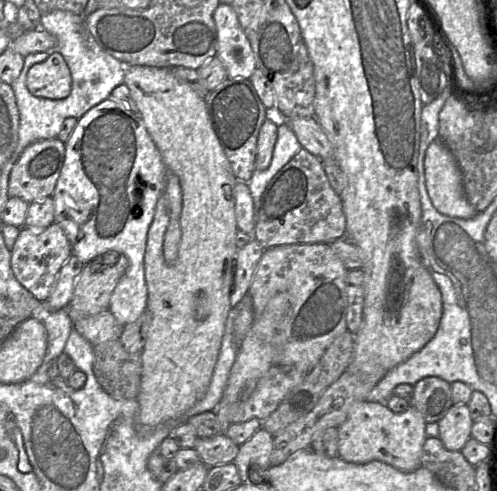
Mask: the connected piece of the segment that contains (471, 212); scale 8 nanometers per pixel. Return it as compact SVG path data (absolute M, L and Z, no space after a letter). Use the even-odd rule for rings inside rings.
M440 139L432 141L427 148L425 179L432 204L441 214L470 219L480 213L467 200L461 170L449 148Z

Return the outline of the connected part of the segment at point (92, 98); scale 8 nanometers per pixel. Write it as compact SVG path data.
M53 11L42 14L41 29L51 34L56 41L56 50L64 57L72 76L70 94L59 100L51 100L33 96L26 85L29 68L38 62L46 60L51 52L36 52L24 57L24 64L17 79L11 84L19 109L20 126L18 143L13 153L20 157L30 144L57 138L65 119L73 117L80 119L89 109L111 97L112 91L124 83L126 65L107 53L84 29L83 14L69 11Z

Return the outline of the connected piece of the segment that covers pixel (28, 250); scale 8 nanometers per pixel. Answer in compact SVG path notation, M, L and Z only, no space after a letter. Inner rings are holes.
M54 222L42 230L21 227L18 238L10 251L11 268L16 279L37 300L46 302L61 267L71 256L71 245L61 226Z

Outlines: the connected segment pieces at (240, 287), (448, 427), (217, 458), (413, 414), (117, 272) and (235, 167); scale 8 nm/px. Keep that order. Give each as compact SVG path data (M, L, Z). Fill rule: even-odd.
M254 239L237 250L230 303L234 308L249 293L250 284L264 248Z
M453 405L438 421L439 439L450 451L461 451L471 438L473 419L468 405Z
M220 433L210 438L198 437L194 449L205 465L214 467L233 462L239 452L239 445Z
M358 402L352 407L345 422L338 427L339 457L355 464L379 460L403 472L415 471L422 466L422 449L427 438L426 424L423 415L412 405L405 412L395 413L385 402Z
M120 254L114 265L98 272L92 271L95 263L102 262L94 259L86 263L75 283L73 297L67 308L71 319L108 310L111 295L129 266L129 260L124 254Z
M240 76L235 78L227 77L216 88L204 95L204 100L210 117L211 126L230 163L233 174L238 181L248 182L255 171L257 138L260 128L264 120L268 118L268 113L271 113L271 116L275 117L275 110L268 110L265 108L250 79Z

